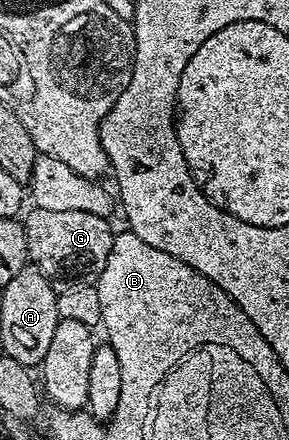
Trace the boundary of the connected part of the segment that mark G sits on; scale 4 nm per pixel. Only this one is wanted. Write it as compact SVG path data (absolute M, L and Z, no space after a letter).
M38 207L31 209L32 213L28 217L23 217L22 223L24 225L24 233L26 234L26 242L28 243L28 258L35 267L39 268L45 276L49 278L57 278L56 276L65 276L65 281L68 282L92 282L95 281L106 266L106 258L110 258L110 250L112 249L112 238L114 235L114 228L108 225L109 221L105 217L98 214L86 214L86 210L42 210Z

